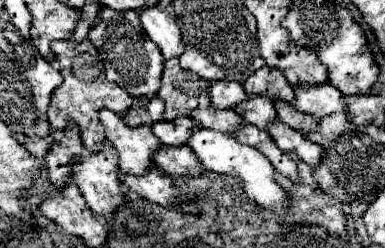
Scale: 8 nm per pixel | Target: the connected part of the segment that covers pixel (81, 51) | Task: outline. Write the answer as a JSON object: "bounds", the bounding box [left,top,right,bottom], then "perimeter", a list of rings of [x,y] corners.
{"bounds":[49,41,133,153],"perimeter":[[[53,41],[51,49],[55,53],[55,67],[63,75],[63,85],[53,93],[51,105],[49,105],[49,123],[53,129],[67,129],[67,125],[75,123],[81,129],[81,139],[83,147],[87,153],[99,153],[105,143],[105,129],[99,123],[99,111],[101,109],[111,109],[117,115],[125,115],[133,99],[127,95],[119,85],[107,81],[103,73],[103,61],[99,57],[99,51],[91,45],[91,41],[83,41],[81,45],[75,45],[73,41]]]}

